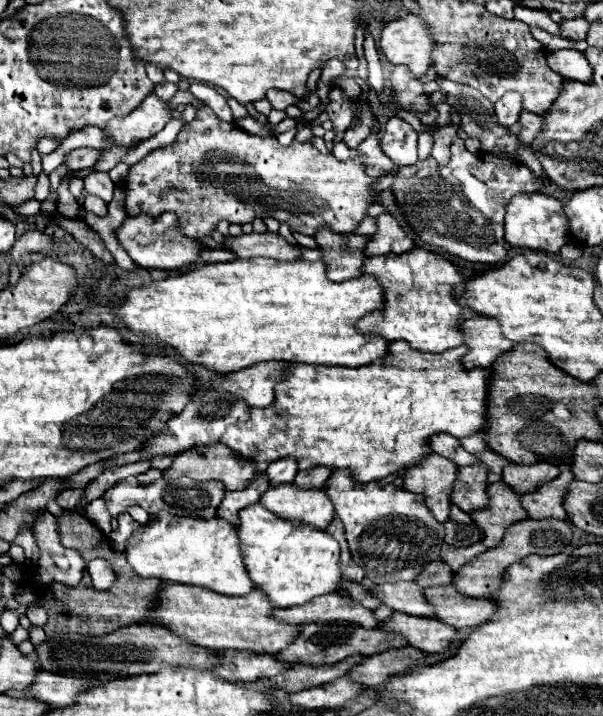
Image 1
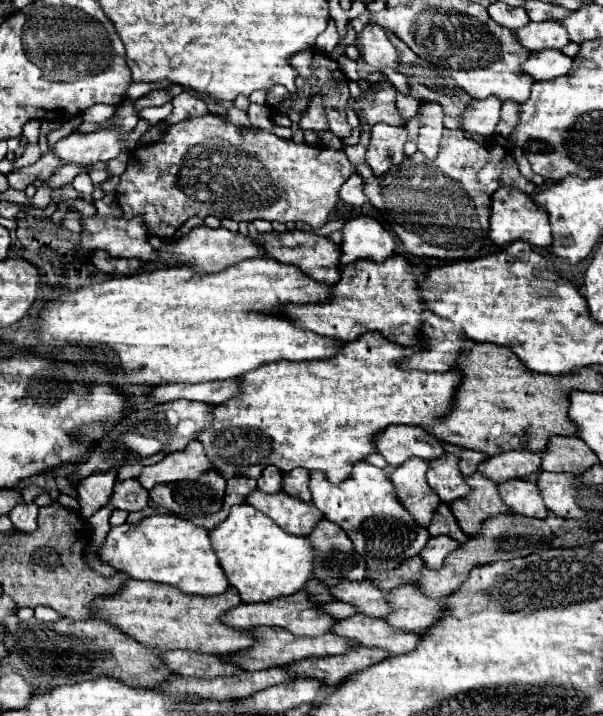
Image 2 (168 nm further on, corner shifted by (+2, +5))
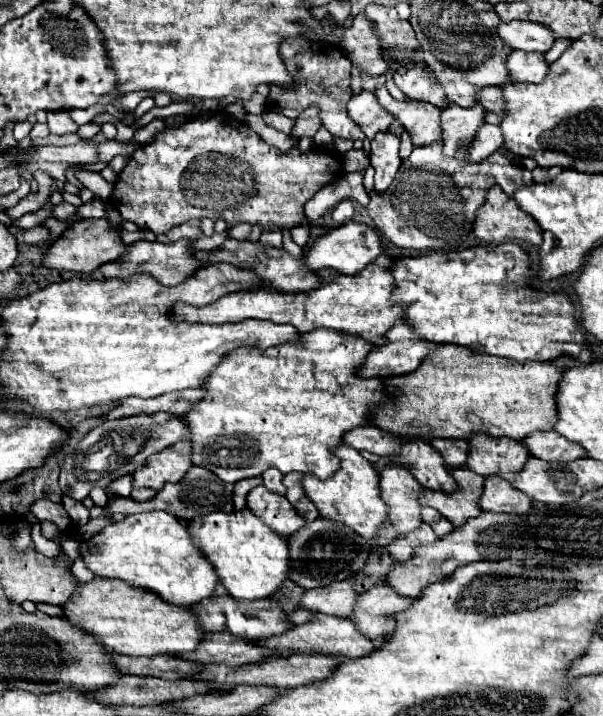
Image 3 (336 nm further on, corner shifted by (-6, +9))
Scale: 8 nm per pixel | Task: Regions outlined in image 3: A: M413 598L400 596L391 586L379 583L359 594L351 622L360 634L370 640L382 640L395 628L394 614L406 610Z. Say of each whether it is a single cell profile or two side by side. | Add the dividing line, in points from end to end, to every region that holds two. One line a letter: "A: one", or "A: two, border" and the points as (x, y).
A: one

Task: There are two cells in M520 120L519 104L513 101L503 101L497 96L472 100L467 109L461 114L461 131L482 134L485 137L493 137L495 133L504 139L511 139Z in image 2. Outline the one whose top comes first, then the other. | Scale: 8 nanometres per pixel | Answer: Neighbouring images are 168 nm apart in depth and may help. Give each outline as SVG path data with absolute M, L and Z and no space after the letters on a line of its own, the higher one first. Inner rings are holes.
M497 96L472 100L461 114L461 131L493 137L500 122L503 100Z
M503 101L501 117L496 133L504 139L511 139L520 120L519 104L513 101Z

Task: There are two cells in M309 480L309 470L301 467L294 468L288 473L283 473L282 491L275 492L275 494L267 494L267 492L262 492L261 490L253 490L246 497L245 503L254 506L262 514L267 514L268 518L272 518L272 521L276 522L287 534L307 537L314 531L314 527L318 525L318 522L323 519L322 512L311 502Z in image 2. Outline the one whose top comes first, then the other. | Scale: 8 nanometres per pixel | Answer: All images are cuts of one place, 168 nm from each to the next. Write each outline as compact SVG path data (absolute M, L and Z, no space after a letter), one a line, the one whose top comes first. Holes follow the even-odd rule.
M294 468L294 470L283 473L282 491L290 496L300 498L303 501L311 501L309 487L310 471L306 468Z
M253 490L245 503L267 514L282 530L294 536L307 537L323 519L322 512L311 501L303 501L284 491L267 494Z

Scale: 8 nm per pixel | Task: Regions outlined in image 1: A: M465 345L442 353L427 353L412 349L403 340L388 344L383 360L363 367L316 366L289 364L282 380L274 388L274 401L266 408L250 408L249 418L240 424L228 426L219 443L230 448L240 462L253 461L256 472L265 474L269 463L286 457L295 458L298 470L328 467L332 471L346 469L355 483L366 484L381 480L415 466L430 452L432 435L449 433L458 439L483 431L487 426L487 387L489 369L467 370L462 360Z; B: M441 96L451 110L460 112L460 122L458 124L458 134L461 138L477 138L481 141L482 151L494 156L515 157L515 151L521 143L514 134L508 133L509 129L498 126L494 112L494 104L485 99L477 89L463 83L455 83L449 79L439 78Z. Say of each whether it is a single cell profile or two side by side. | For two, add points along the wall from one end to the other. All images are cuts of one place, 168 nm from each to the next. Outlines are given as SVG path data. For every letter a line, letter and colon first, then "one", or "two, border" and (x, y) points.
A: one
B: one

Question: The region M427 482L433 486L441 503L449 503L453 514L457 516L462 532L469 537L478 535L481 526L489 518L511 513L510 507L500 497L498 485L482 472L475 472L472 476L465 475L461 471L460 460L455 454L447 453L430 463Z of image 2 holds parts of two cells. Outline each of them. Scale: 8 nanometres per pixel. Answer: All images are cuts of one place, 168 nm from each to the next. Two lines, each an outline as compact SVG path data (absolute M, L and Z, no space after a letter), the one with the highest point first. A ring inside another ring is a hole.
M447 453L430 463L427 482L433 486L440 497L441 503L452 503L459 498L467 497L470 486L467 484L467 475L461 471L461 463L455 454Z
M475 472L472 476L467 476L466 480L470 493L465 498L449 503L449 506L457 516L462 532L471 537L478 535L486 520L511 513L511 510L503 502L498 485L491 478L482 472Z

